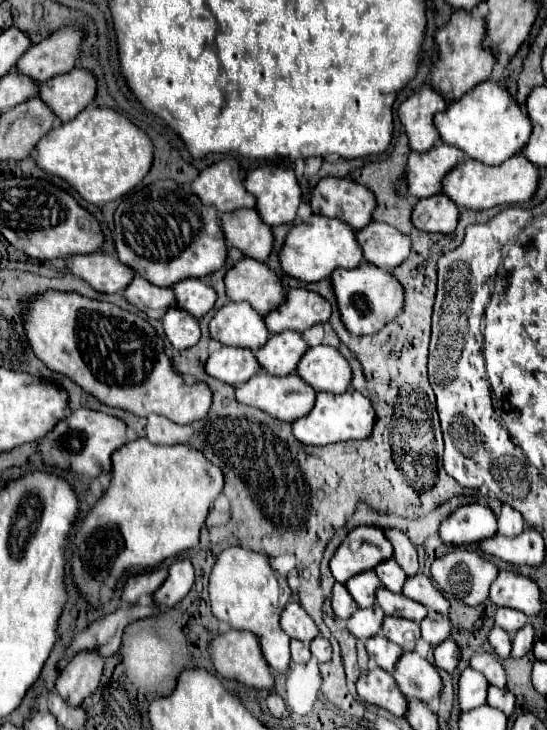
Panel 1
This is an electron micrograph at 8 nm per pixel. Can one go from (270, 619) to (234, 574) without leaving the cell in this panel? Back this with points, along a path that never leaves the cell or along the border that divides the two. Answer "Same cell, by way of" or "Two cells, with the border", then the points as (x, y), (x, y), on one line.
Same cell, by way of (262, 612)

